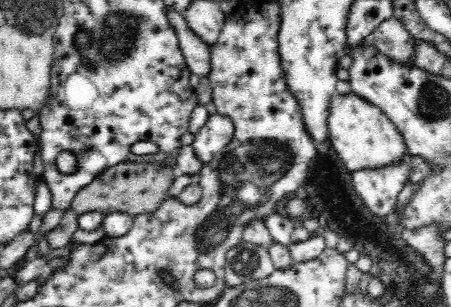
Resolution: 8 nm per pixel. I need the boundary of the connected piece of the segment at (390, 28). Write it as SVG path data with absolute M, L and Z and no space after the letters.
M395 18L383 20L368 36L364 43L374 45L381 53L397 63L410 63L413 57L412 34Z

